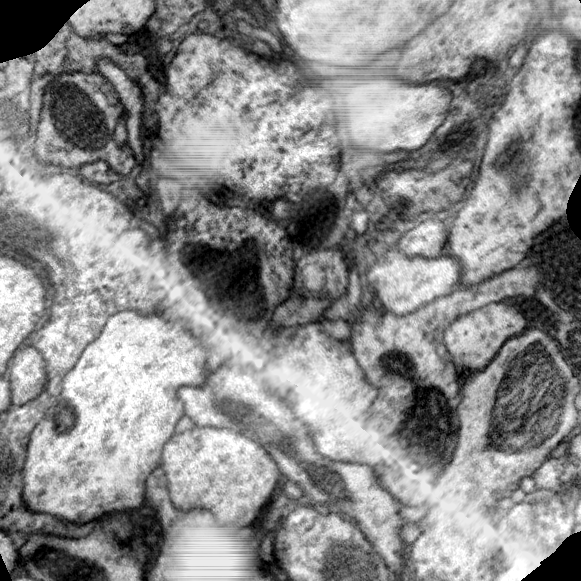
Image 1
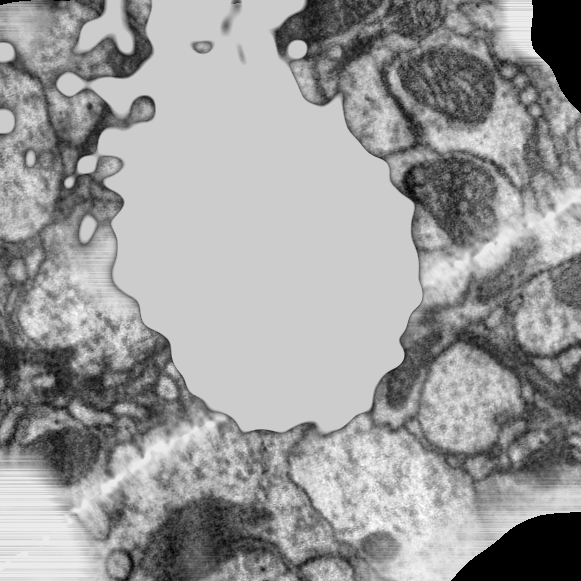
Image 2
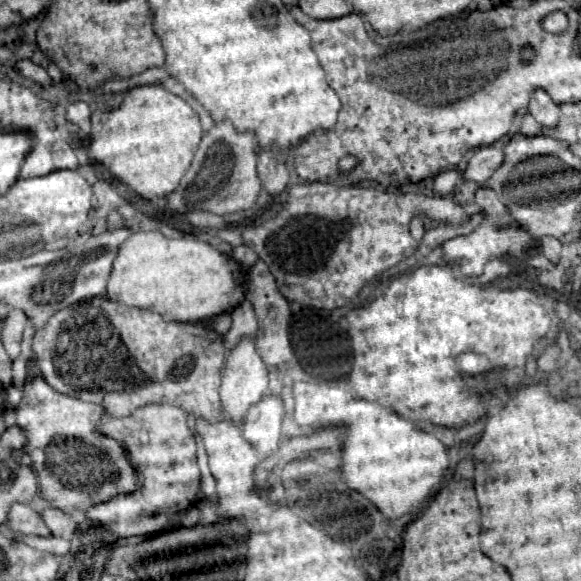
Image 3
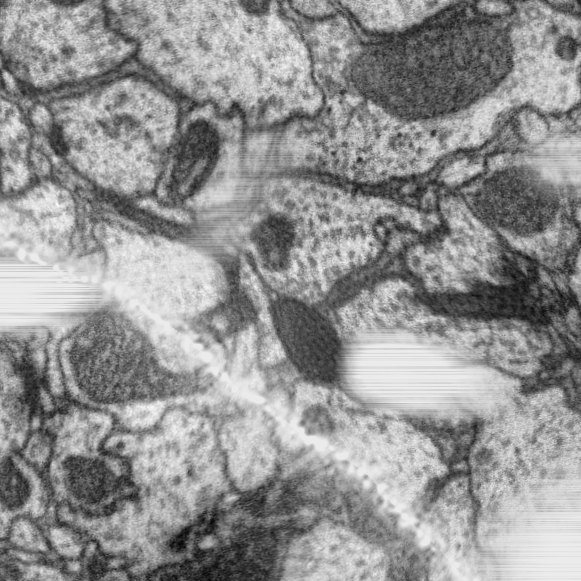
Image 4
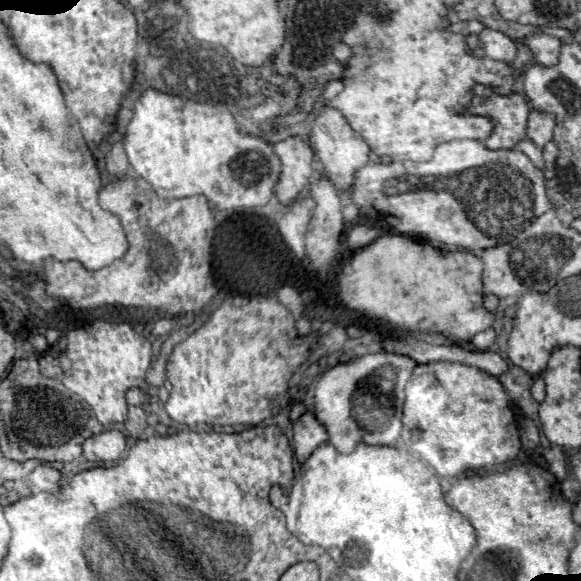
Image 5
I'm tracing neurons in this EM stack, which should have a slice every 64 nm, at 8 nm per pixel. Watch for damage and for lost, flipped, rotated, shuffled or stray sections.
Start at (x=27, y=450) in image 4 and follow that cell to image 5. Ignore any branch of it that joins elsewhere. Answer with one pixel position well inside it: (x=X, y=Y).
(x=540, y=126)

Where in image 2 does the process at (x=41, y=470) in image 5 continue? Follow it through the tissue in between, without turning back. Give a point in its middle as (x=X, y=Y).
(x=93, y=517)

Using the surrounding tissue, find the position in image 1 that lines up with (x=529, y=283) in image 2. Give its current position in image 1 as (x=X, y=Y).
(x=342, y=518)

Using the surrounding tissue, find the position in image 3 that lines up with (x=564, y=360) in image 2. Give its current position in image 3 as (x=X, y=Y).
(x=48, y=162)

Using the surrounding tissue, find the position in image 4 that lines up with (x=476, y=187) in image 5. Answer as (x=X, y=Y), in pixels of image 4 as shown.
(x=127, y=375)

